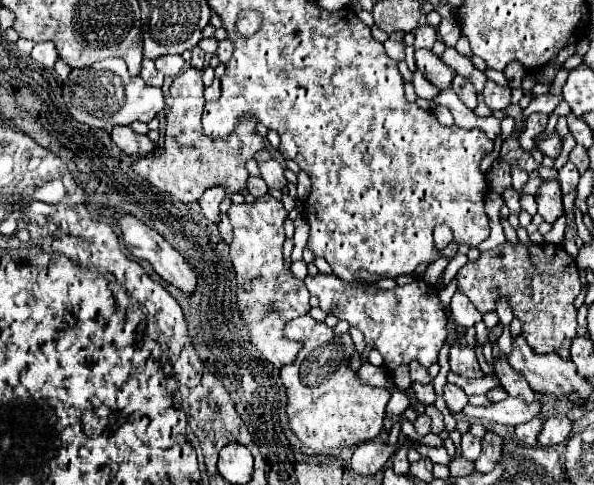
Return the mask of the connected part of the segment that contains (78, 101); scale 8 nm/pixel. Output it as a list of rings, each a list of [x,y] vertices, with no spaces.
[[[102,60],[88,68],[72,70],[62,92],[64,92],[64,102],[70,114],[78,122],[92,126],[92,128],[108,130],[108,132],[116,124],[128,126],[134,120],[148,124],[166,106],[162,90],[148,86],[142,80],[142,76],[130,76],[130,74],[120,76],[120,60]]]

